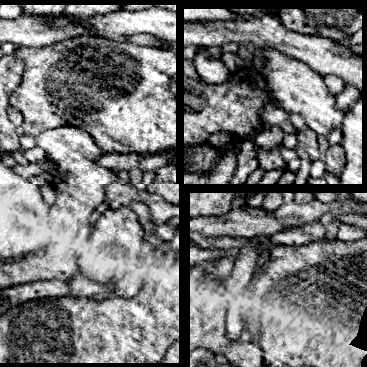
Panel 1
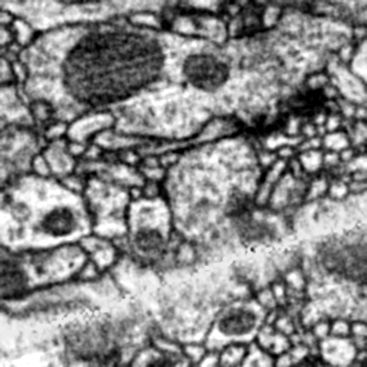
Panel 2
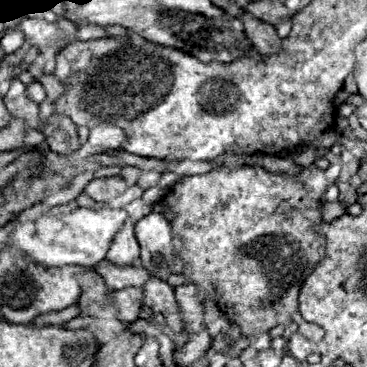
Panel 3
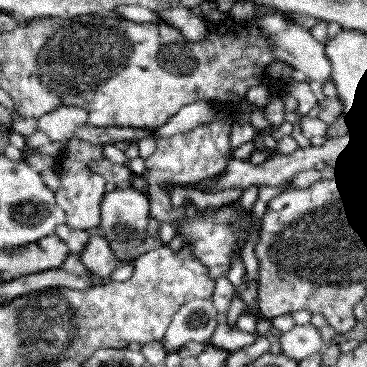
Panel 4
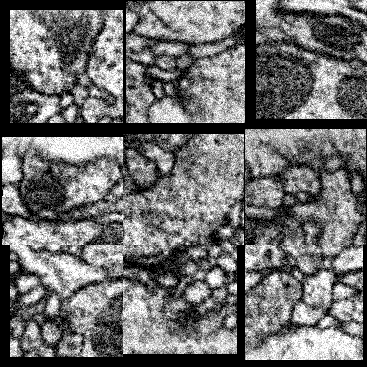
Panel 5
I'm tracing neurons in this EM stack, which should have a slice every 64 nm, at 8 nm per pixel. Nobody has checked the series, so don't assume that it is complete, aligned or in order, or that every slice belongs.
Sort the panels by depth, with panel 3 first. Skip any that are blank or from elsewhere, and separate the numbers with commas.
3, 5, 2, 4, 1

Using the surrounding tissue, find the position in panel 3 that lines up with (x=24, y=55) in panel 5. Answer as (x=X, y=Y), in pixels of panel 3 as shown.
(x=234, y=288)

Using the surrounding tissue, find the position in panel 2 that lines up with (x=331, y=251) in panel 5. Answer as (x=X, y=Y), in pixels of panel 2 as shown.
(x=73, y=110)

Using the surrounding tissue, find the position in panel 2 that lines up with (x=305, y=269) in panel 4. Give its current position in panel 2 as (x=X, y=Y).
(x=348, y=274)

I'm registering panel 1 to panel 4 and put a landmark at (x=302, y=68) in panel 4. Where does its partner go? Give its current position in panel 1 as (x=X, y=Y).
(x=312, y=123)

